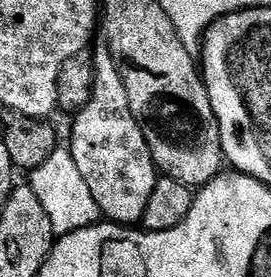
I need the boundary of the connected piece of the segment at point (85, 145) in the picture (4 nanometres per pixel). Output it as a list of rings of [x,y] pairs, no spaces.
[[[107,44],[98,45],[92,53],[92,62],[96,68],[94,91],[90,103],[86,103],[86,107],[82,107],[80,112],[75,114],[70,152],[74,163],[78,163],[78,175],[86,179],[86,187],[90,187],[94,203],[98,203],[101,218],[107,219],[113,225],[136,227],[143,222],[146,207],[150,204],[150,195],[154,195],[158,170],[152,158],[152,149],[146,143],[146,135],[142,135],[142,127],[130,111],[130,99],[126,95],[126,87],[122,83],[122,75],[114,63],[112,53]]]

